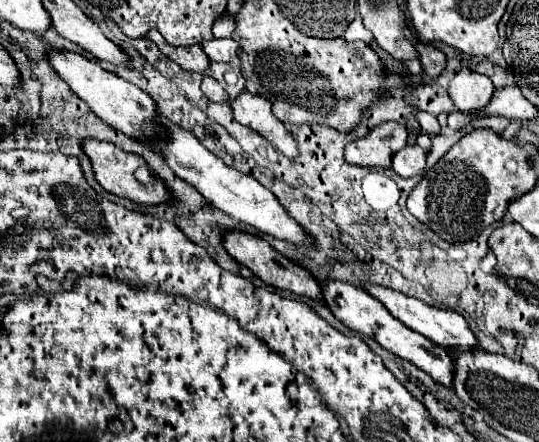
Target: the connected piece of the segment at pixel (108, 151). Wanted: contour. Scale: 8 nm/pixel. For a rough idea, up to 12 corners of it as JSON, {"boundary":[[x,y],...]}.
{"boundary":[[93,138],[81,140],[95,180],[139,204],[169,200],[167,188],[143,184],[137,154]]}

